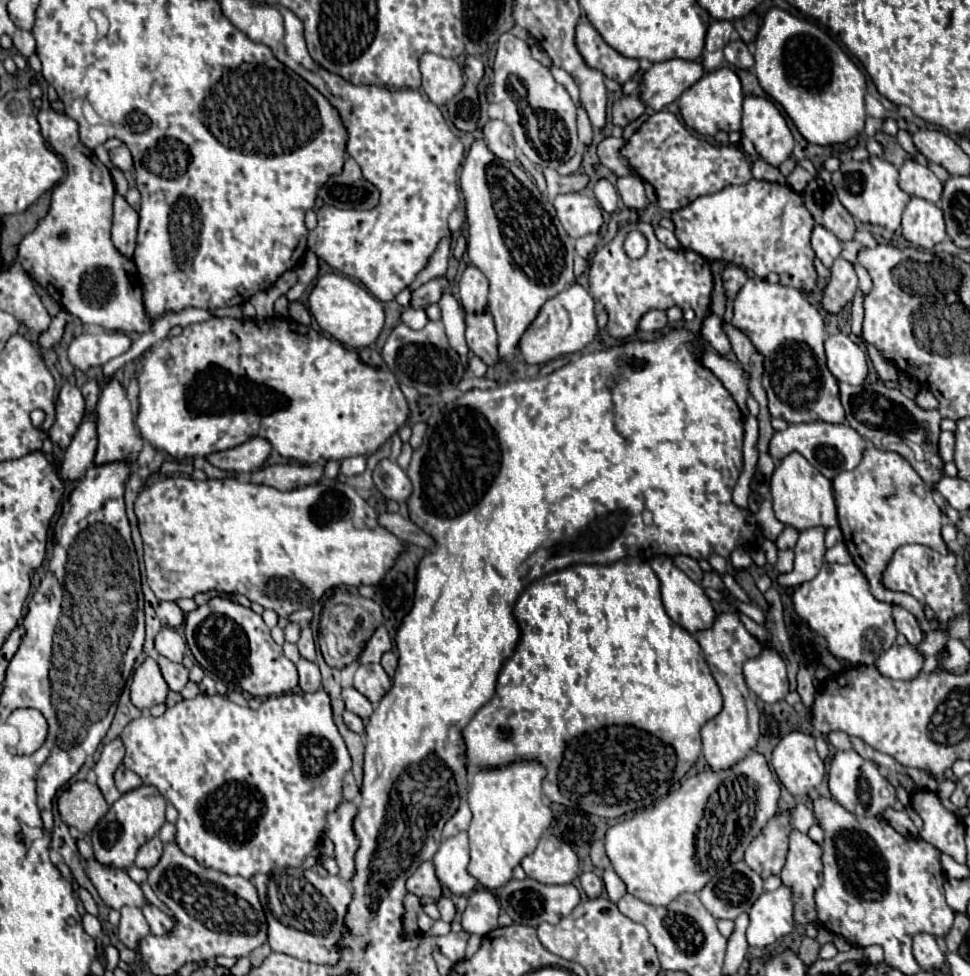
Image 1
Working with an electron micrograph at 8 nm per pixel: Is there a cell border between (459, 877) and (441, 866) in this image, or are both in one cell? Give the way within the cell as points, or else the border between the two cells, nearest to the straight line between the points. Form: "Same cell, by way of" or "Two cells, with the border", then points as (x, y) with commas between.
Same cell, by way of (460, 879), (455, 883)

